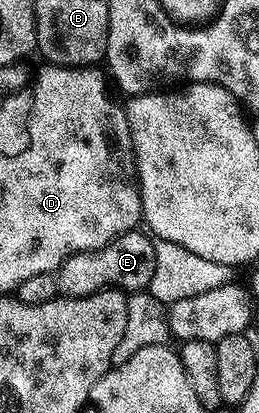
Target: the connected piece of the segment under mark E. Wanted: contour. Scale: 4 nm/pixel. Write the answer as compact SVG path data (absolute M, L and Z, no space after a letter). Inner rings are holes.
M142 231L125 233L104 247L80 251L64 259L64 263L56 270L58 292L64 297L83 297L101 289L120 289L133 295L137 289L149 290L152 271L156 271L154 241Z

